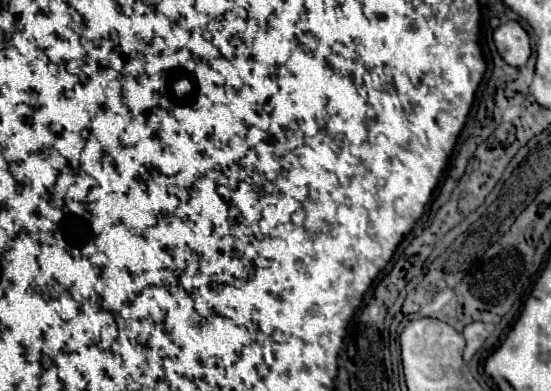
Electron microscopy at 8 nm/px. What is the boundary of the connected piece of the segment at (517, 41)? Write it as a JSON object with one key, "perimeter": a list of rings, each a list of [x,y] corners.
{"perimeter":[[[506,21],[494,31],[494,43],[508,65],[526,65],[532,49],[526,29],[518,21]]]}

